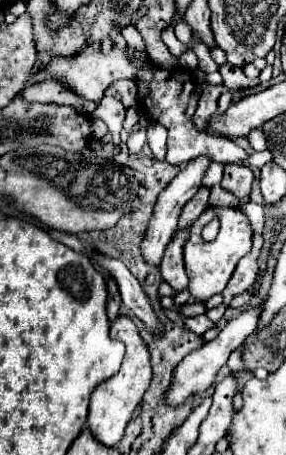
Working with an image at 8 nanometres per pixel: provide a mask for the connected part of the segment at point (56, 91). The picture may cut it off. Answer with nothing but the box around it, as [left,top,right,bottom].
[19,79,97,115]

